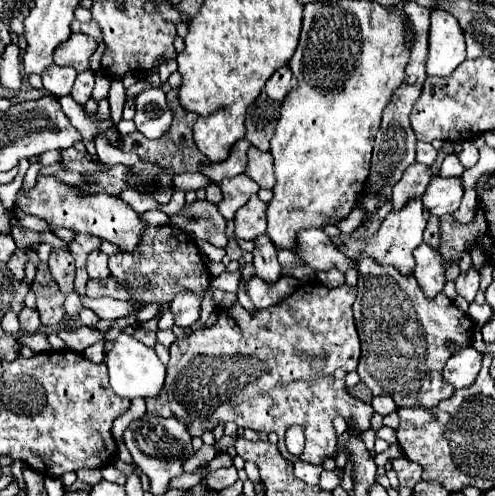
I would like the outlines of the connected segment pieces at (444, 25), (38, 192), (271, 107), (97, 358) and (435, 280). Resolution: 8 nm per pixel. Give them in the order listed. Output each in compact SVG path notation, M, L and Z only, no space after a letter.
M431 12L427 76L451 76L451 72L465 60L465 40L459 22L447 12Z
M39 174L37 184L31 190L19 190L13 208L31 216L39 216L55 226L75 228L75 232L95 234L101 240L113 240L115 244L121 246L121 250L127 250L127 252L135 248L135 242L139 240L139 236L143 236L143 228L147 228L147 224L141 222L139 214L133 212L133 208L125 204L123 200L119 200L117 196L85 194L79 188L61 182L55 174L49 174L49 176Z
M261 92L259 98L247 110L245 140L249 140L251 146L267 152L277 120L279 120L279 102L271 100L265 92Z
M95 342L93 346L89 346L89 348L83 350L83 356L85 356L89 362L103 362L103 354L105 354L103 346L105 346L103 342Z
M421 244L413 252L415 256L415 278L425 294L425 298L435 298L443 286L445 286L445 268L443 268L443 258L439 256L437 248L431 248L429 244Z

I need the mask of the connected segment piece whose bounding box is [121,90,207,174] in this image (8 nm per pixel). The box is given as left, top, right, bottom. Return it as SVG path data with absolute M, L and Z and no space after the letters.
M171 90L167 94L167 102L169 102L169 108L173 110L173 124L169 128L169 132L159 138L159 140L147 140L145 136L139 136L139 132L135 134L127 134L123 136L123 152L135 152L139 154L143 160L147 162L155 162L159 164L161 168L171 168L175 174L181 174L181 172L199 172L201 168L201 162L207 162L207 158L199 152L199 148L195 146L193 142L193 124L197 120L197 114L195 112L189 112L185 110L181 104L179 104L179 92L177 90Z

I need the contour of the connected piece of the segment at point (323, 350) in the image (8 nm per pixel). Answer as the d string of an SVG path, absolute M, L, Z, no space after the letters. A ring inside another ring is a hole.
M309 282L305 286L299 286L289 298L281 300L279 304L257 310L255 314L247 312L239 302L235 302L231 308L217 310L215 324L193 332L191 336L179 338L169 348L171 360L167 364L165 384L157 398L147 398L147 412L163 418L177 418L181 420L189 434L203 436L203 432L213 430L217 424L235 422L239 428L253 428L257 432L275 432L279 436L279 452L295 462L303 460L309 464L323 464L327 456L335 454L335 430L333 430L333 418L343 416L353 418L361 430L369 430L369 420L373 416L373 408L361 400L355 400L345 390L345 374L357 368L359 362L359 336L353 320L351 306L355 302L357 288L353 286L337 286L327 288L319 282ZM323 356L327 360L325 372L317 374L311 370L311 360ZM293 424L299 424L305 428L305 450L299 456L293 456L285 448L285 430Z

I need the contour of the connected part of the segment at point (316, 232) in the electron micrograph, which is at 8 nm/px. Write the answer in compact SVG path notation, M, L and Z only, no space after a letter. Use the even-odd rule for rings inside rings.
M319 228L303 230L297 234L295 254L301 258L301 262L307 268L311 268L315 272L329 270L333 266L337 266L341 272L345 272L351 266L355 266L353 260L347 260L347 256L341 256L341 252L335 248L335 244L331 244L329 236Z

